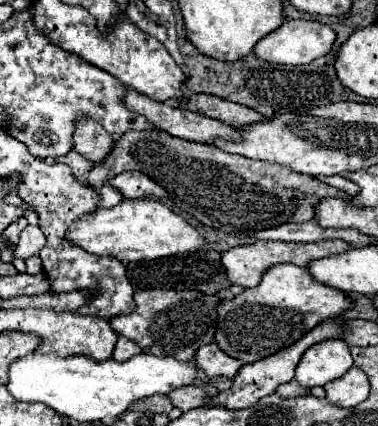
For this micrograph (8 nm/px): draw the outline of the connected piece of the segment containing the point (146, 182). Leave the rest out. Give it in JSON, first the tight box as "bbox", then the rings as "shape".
{"bbox":[110,172,166,198],"shape":[[[140,172],[118,174],[116,178],[112,178],[110,186],[118,188],[118,192],[124,198],[162,198],[166,196],[166,192],[156,182],[152,182],[146,174],[140,174]]]}

